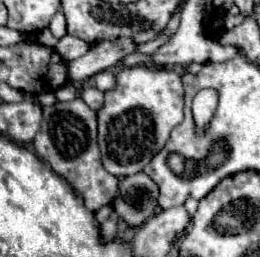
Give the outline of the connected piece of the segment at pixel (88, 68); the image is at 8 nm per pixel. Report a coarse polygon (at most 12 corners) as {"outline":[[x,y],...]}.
{"outline":[[131,39],[101,41],[67,63],[69,81],[85,81],[111,69],[137,45]]}

